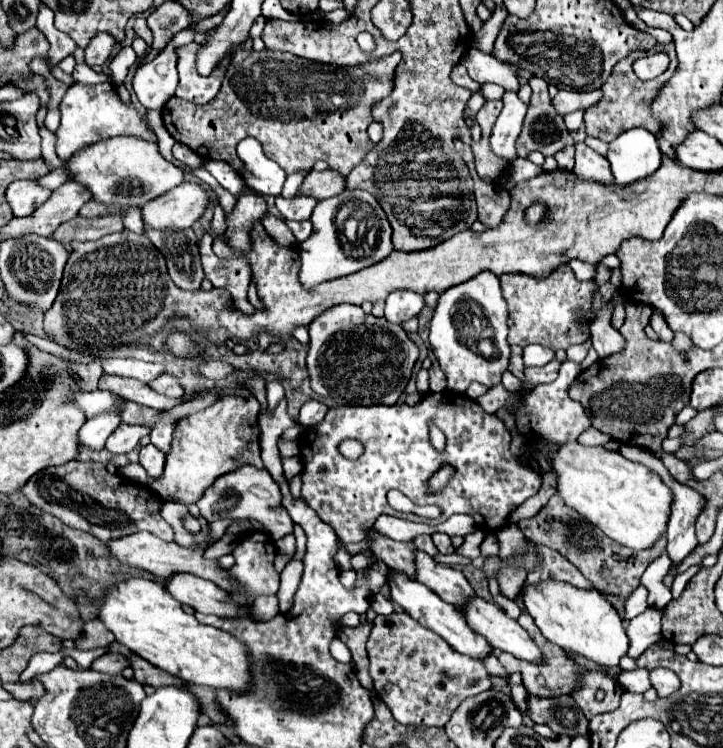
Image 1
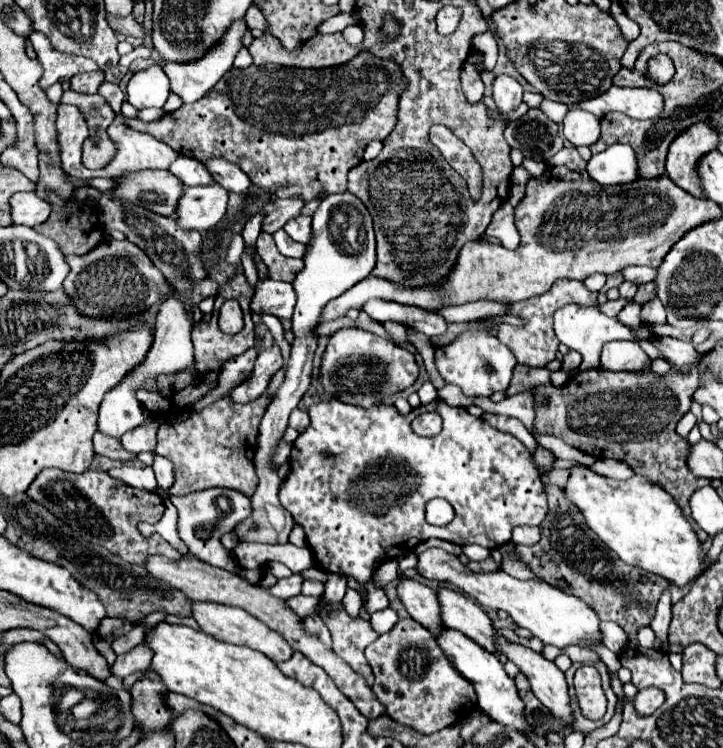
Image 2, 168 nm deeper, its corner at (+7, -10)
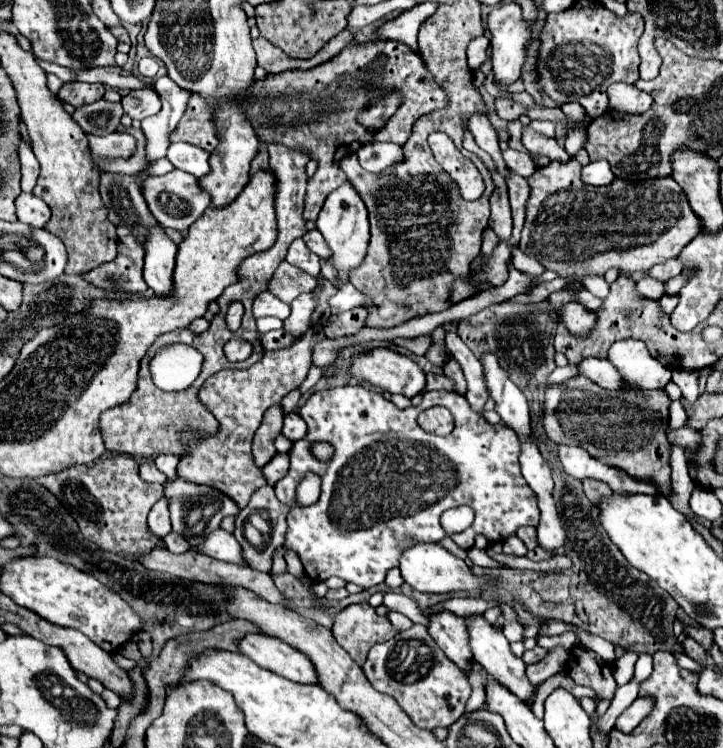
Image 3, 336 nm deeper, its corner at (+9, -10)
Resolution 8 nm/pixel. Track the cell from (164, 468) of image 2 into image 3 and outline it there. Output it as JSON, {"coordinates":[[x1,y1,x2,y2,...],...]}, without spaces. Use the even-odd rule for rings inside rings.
{"coordinates":[[162,497,154,507,152,511,148,513,148,527,154,535,158,537,164,537,166,533,172,531,170,527,170,517,168,517,168,503,166,503,166,497]]}

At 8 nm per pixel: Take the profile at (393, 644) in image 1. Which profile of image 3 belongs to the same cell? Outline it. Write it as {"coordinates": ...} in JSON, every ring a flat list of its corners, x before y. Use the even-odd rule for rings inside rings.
{"coordinates":[[412,625,410,629,394,635,394,639,374,645,362,669,374,689,392,695,406,715,418,727,428,731,436,727,450,727,456,719,460,719,472,693,466,673,446,659,444,651,434,643,424,625]]}

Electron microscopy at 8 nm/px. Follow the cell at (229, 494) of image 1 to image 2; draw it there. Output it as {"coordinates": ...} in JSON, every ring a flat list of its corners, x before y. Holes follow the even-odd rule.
{"coordinates":[[204,489,188,495,176,495,170,497,174,507,178,509,178,533,180,539,188,545,190,553,196,555,198,559,230,571,230,553,224,549,220,543,220,537,226,531,232,531,240,519,248,517,250,511,250,497,240,495,240,491,230,491,230,489]]}

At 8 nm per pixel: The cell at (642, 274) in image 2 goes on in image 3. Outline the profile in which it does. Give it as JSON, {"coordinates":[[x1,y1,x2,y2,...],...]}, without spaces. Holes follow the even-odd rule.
{"coordinates":[[670,259,670,261,666,261,666,263,654,265,654,267,648,271,648,277,658,279,658,281,668,281,668,279,680,275,680,269,682,269,680,265,682,265,682,263,680,263,678,259]]}

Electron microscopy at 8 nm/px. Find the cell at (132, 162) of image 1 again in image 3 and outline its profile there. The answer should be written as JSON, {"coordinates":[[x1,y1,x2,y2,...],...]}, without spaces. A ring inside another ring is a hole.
{"coordinates":[[174,169,162,177,148,177,144,181,142,195,148,203,148,209,158,219,158,223,162,223,162,227,176,229,176,231,186,231,206,211,206,207,210,203,210,197,200,191,198,179,180,169]]}

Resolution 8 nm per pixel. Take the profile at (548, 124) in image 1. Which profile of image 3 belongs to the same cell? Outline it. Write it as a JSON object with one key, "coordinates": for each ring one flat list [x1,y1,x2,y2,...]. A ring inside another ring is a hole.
{"coordinates":[[530,121,530,127,536,133,542,133,546,137,554,137,554,131,556,131,556,125,552,121]]}

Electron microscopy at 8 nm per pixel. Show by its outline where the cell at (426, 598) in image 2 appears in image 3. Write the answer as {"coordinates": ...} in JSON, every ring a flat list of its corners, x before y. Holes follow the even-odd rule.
{"coordinates":[[438,611,426,617,428,617,430,637,446,653,446,657,464,671,466,663,472,659,472,651,468,647,468,633,462,617,450,611]]}

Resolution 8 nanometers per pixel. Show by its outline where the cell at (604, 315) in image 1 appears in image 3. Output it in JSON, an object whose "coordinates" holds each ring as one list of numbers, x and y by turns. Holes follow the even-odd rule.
{"coordinates":[[622,339,614,343,608,349,608,361,616,367,620,377,636,389,658,389,672,377,672,371,662,367,638,339]]}

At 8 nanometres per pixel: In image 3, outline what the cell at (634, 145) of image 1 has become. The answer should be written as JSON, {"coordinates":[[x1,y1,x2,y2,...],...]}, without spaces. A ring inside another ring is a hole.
{"coordinates":[[602,159,602,161,594,161,594,163,586,165,586,167,582,169,582,179,584,179,584,183,588,183,588,185,600,187,600,185,612,183,612,181,614,181,614,173,612,173,610,163,606,163,606,159]]}

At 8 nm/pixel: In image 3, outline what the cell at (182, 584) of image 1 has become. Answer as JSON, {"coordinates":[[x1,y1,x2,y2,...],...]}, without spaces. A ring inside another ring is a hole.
{"coordinates":[[264,633,246,635,246,639,242,639,242,643,238,645,238,651,248,655,260,667,266,667,290,681,318,683,318,677,310,659,276,637,270,637]]}

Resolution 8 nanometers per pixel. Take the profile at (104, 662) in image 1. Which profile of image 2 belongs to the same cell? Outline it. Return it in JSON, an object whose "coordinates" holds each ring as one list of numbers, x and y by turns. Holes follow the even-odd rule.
{"coordinates":[[146,643,136,645,128,653,116,657,116,663,112,665,112,675,116,675,116,677,128,677,132,673,144,671,144,669,148,669,148,665,152,661,152,655,154,653,152,653,152,649]]}

